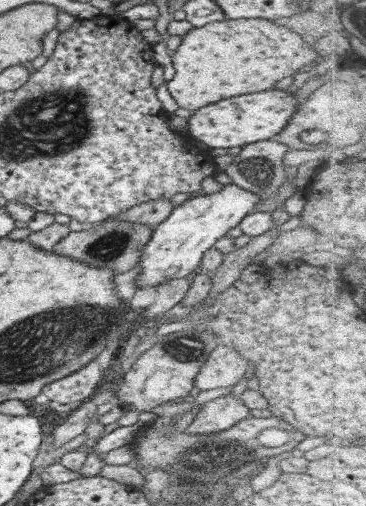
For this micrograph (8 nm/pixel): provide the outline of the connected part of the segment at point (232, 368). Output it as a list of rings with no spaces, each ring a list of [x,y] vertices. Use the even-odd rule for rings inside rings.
[[[217,344],[200,366],[194,377],[194,386],[200,391],[232,386],[242,378],[247,364],[238,349]]]

